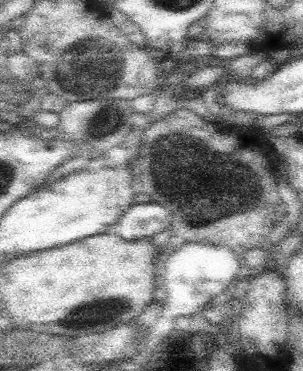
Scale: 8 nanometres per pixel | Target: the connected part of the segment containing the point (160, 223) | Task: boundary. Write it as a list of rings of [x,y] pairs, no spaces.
[[[148,202],[133,204],[119,219],[112,231],[127,242],[154,237],[171,226],[171,212],[167,206]]]

